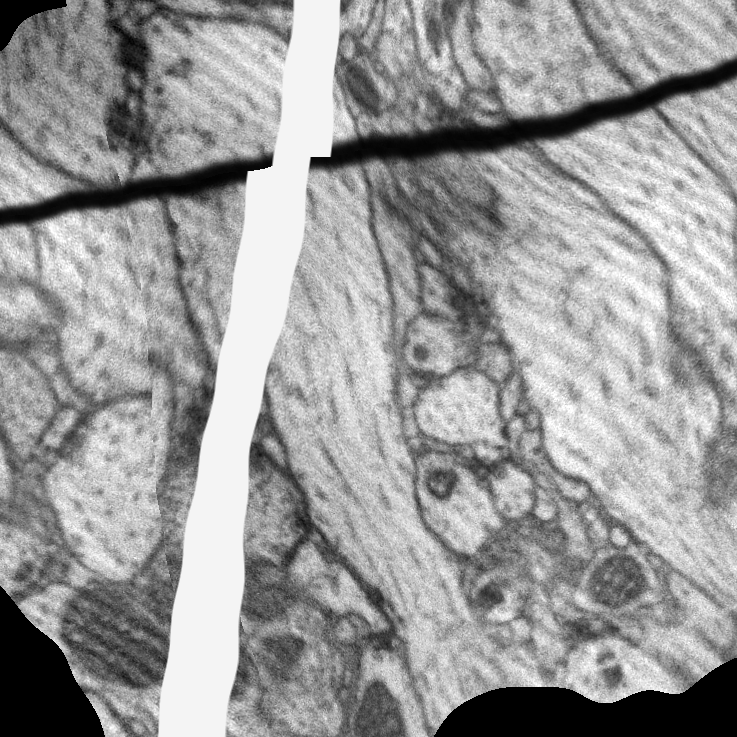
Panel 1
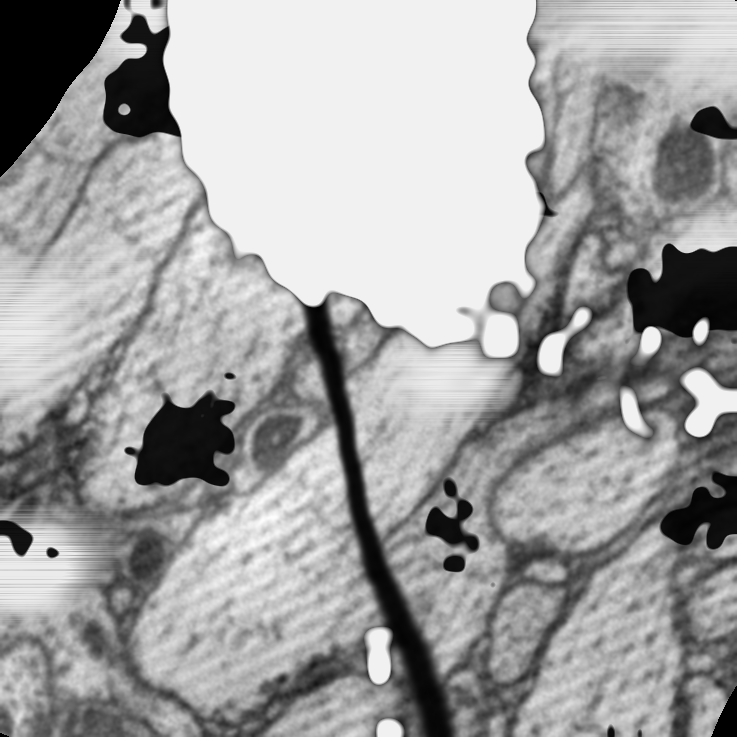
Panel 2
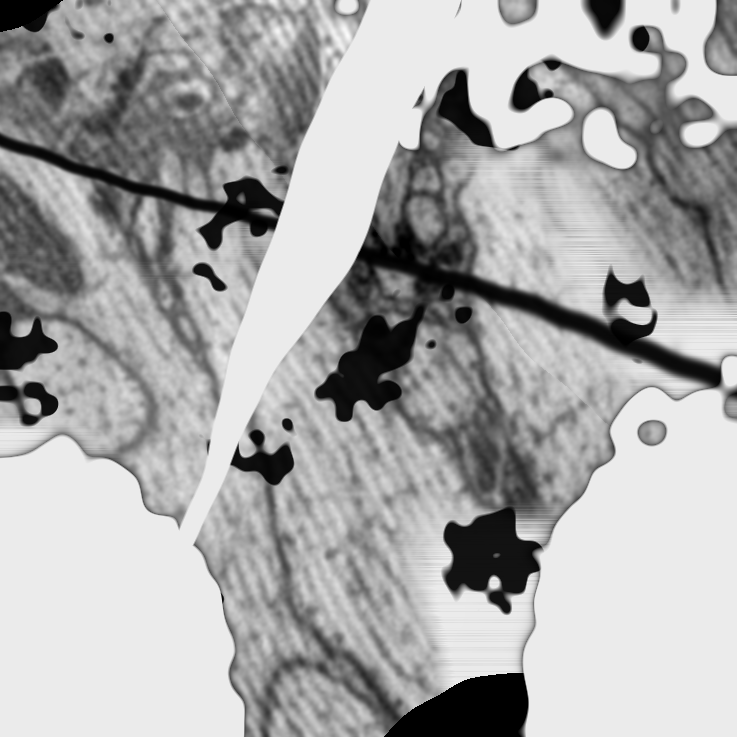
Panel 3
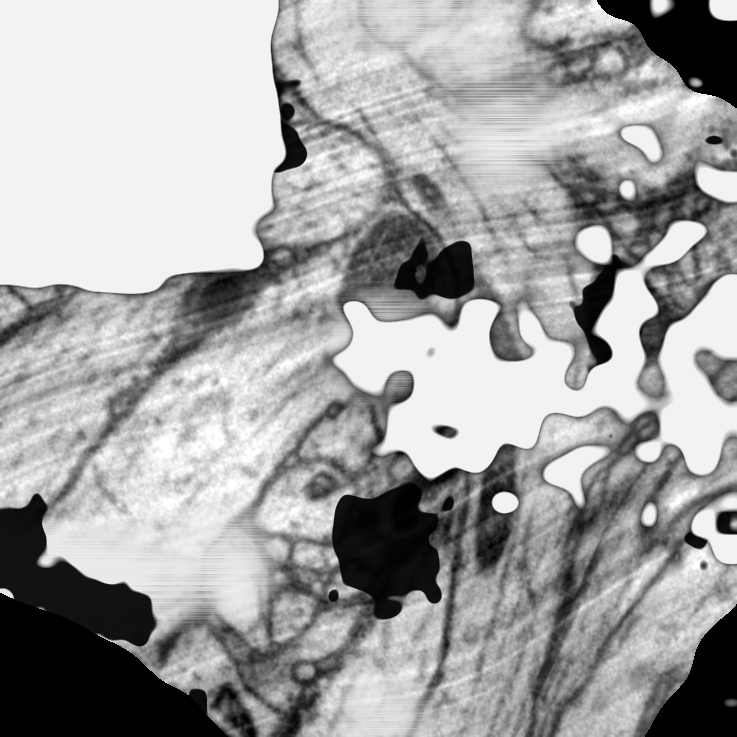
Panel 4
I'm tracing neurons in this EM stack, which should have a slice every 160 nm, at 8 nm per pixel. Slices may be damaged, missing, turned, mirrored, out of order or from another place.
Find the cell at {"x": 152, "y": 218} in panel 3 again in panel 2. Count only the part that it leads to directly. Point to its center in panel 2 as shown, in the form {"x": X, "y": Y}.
{"x": 588, "y": 288}

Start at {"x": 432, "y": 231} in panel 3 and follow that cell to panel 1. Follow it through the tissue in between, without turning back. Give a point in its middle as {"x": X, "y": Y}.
{"x": 510, "y": 486}

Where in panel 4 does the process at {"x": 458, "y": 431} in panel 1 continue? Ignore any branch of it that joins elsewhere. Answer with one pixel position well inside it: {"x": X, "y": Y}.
{"x": 351, "y": 435}

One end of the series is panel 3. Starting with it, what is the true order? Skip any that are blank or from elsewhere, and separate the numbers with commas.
3, 2, 1, 4

